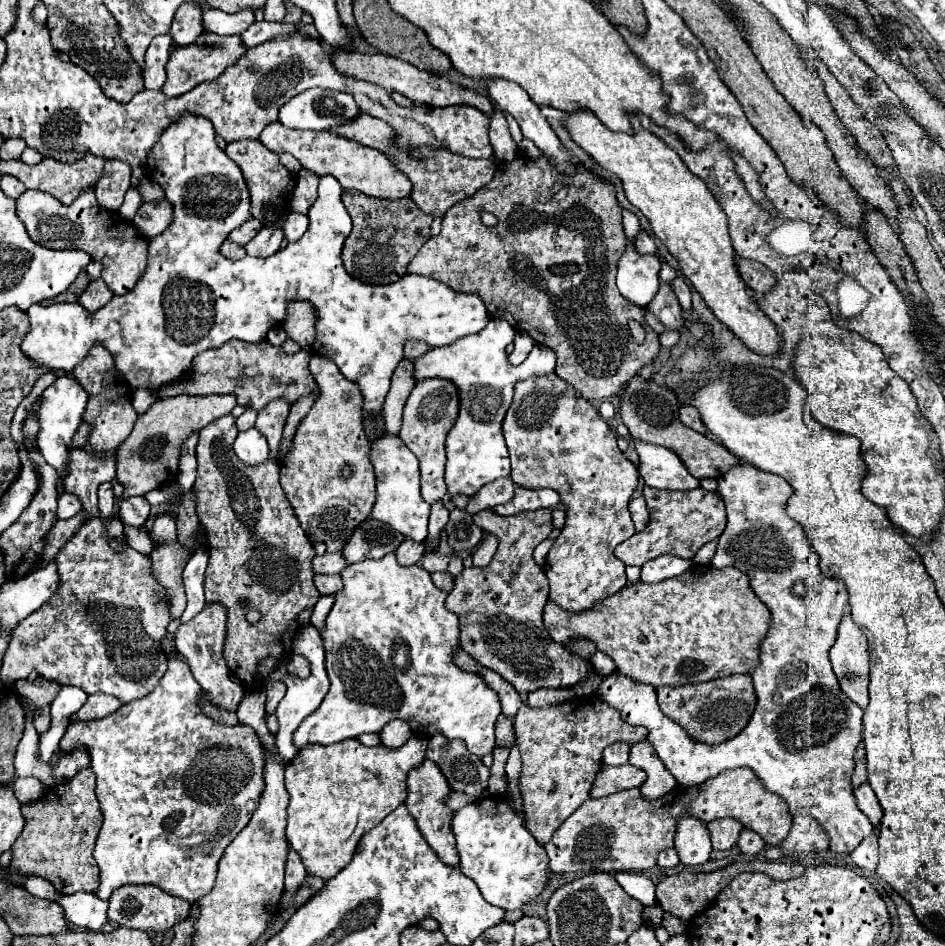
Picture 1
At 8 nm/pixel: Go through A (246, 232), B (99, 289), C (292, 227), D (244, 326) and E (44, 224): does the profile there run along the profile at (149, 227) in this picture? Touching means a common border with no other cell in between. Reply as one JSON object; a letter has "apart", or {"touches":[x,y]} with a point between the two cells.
{"A":"apart","B":"apart","C":"apart","D":{"touches":[171,220]},"E":{"touches":[139,231]}}

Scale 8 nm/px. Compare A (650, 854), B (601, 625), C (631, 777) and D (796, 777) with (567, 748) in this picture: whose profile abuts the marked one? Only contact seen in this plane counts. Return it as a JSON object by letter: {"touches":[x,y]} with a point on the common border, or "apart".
{"A":{"touches":[565,819]},"B":"apart","C":{"touches":[593,781]},"D":{"touches":[621,715]}}

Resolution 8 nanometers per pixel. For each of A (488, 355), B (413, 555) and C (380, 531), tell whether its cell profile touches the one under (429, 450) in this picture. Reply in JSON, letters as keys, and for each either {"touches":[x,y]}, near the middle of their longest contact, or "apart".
{"A":{"touches":[451,426]},"B":"apart","C":"apart"}

